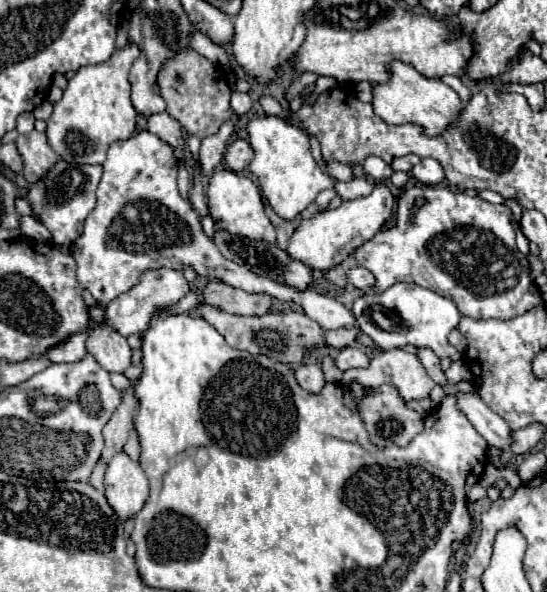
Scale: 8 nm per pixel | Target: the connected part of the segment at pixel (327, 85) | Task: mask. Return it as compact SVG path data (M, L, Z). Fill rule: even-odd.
M319 76L315 83L316 88L314 92L312 92L309 97L305 98L303 103L310 101L310 103L313 104L314 102L316 102L318 95L320 95L322 92L325 92L326 90L330 90L332 87L334 89L335 87L337 87L337 85L338 83L334 78Z

